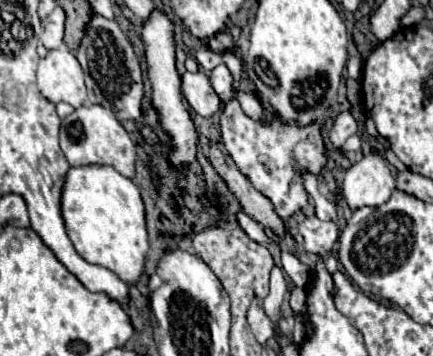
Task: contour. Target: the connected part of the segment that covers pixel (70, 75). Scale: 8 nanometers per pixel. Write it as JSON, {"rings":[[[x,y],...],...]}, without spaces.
{"rings":[[[67,47],[53,49],[41,59],[37,87],[51,103],[65,101],[73,107],[81,107],[87,101],[83,69]]]}

